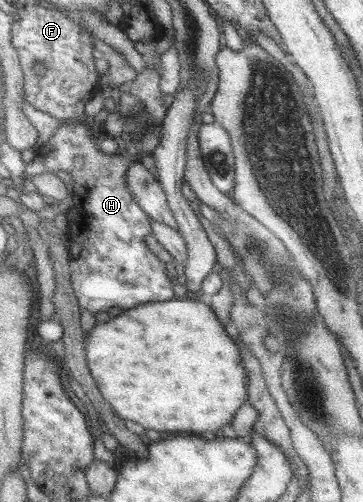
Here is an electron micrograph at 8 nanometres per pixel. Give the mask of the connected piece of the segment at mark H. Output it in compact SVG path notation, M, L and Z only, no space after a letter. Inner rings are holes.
M76 121L66 122L56 131L48 143L42 145L36 155L42 157L48 172L64 171L74 181L74 205L67 213L70 218L70 271L72 283L82 308L93 314L96 311L108 311L110 307L132 309L140 304L176 299L174 281L166 275L166 263L162 261L145 242L145 237L153 233L153 219L140 207L135 195L129 189L127 175L138 157L125 159L116 154L106 154L94 143L92 127Z

